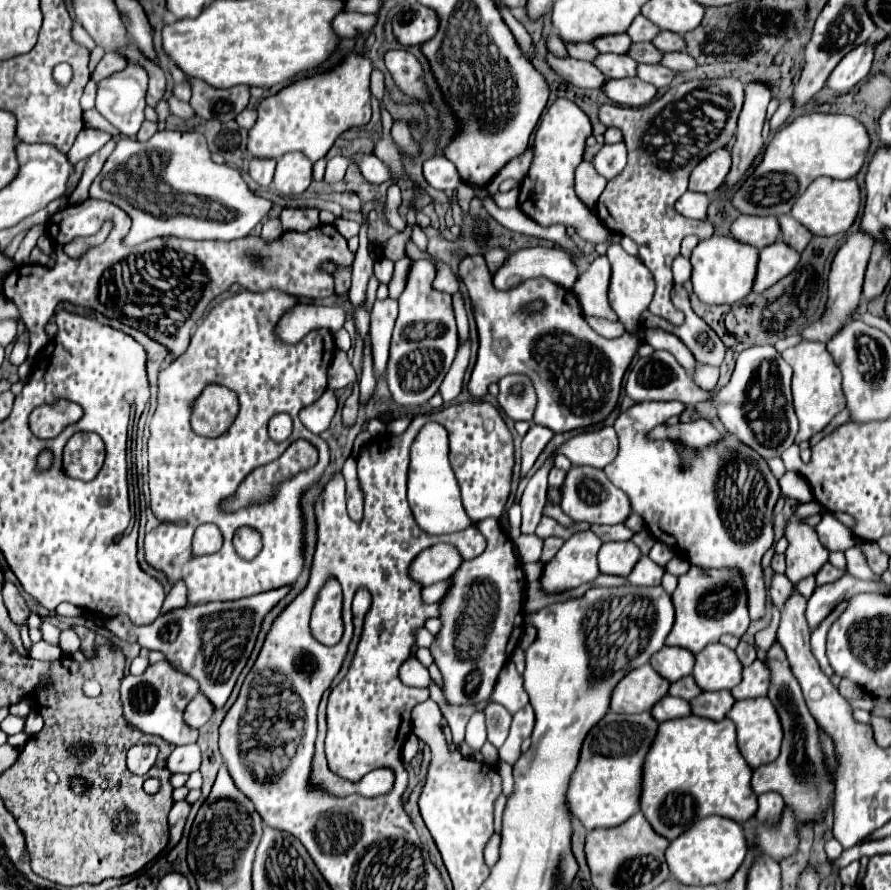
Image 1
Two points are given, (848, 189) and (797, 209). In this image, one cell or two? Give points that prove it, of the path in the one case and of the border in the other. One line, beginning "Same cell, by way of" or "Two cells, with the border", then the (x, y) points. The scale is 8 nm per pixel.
Same cell, by way of (825, 195)

